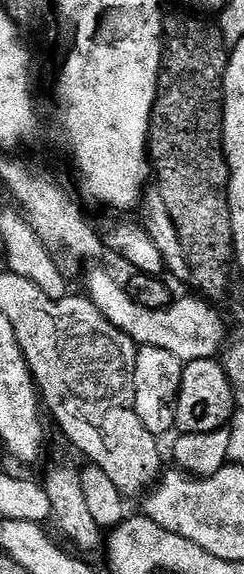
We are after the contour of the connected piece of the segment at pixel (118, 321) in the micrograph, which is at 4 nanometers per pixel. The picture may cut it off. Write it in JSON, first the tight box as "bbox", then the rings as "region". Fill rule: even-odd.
{"bbox":[86,270,228,364],"region":[[[107,270],[89,271],[87,290],[86,293],[91,303],[114,326],[121,328],[121,332],[128,334],[138,347],[165,348],[165,352],[173,352],[173,356],[177,356],[184,364],[195,360],[215,358],[224,349],[228,334],[226,328],[223,327],[223,318],[215,311],[218,309],[202,297],[179,298],[175,303],[171,302],[166,308],[160,310],[143,307],[137,300],[131,298],[124,283],[119,283]]]}

